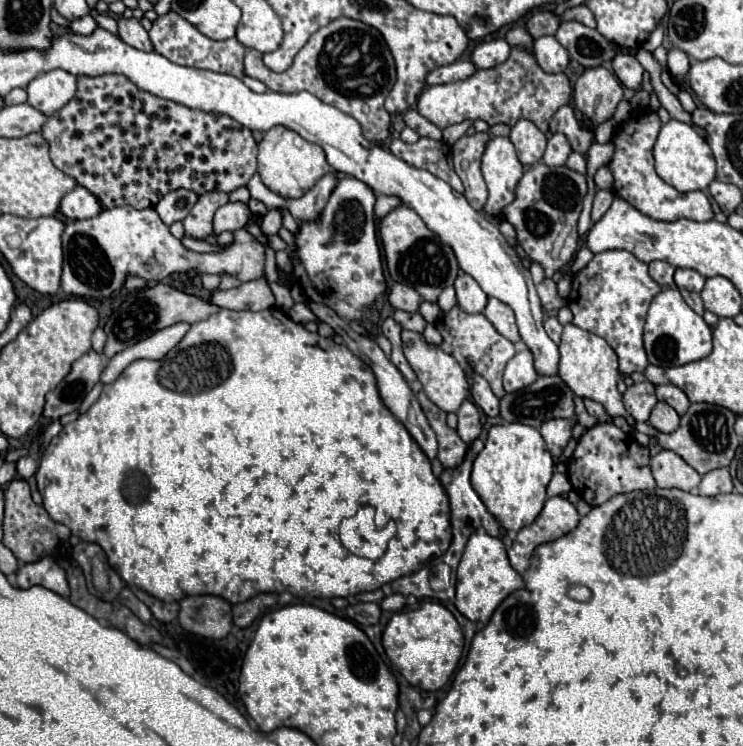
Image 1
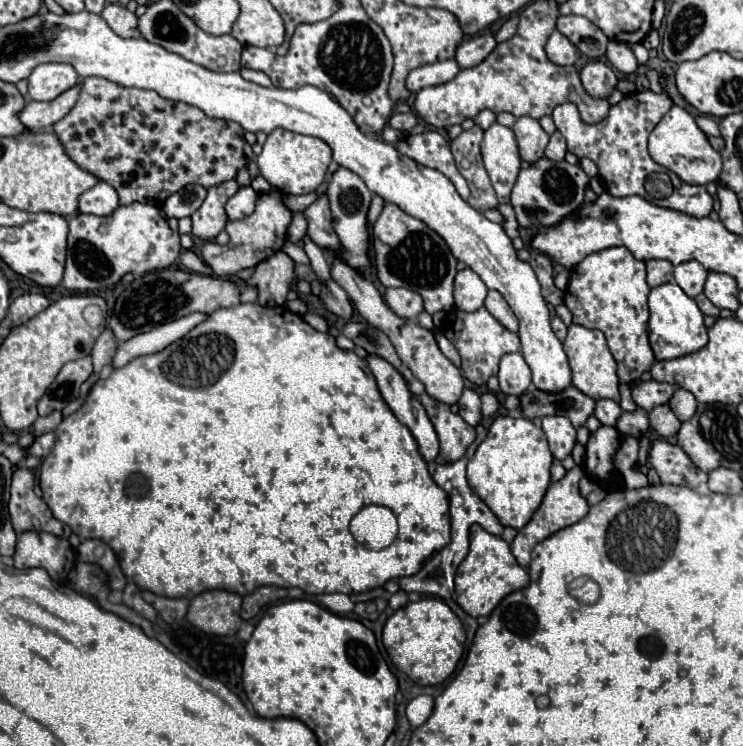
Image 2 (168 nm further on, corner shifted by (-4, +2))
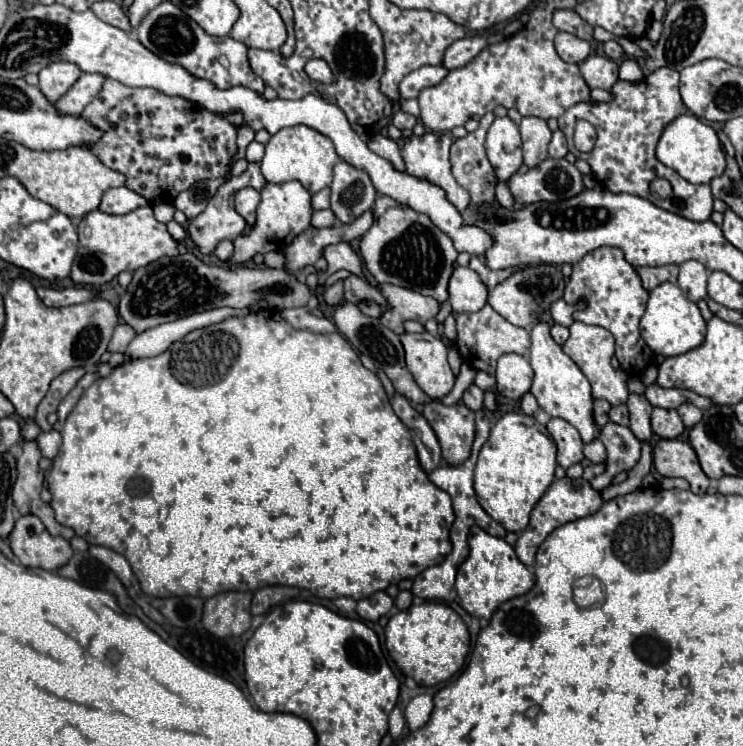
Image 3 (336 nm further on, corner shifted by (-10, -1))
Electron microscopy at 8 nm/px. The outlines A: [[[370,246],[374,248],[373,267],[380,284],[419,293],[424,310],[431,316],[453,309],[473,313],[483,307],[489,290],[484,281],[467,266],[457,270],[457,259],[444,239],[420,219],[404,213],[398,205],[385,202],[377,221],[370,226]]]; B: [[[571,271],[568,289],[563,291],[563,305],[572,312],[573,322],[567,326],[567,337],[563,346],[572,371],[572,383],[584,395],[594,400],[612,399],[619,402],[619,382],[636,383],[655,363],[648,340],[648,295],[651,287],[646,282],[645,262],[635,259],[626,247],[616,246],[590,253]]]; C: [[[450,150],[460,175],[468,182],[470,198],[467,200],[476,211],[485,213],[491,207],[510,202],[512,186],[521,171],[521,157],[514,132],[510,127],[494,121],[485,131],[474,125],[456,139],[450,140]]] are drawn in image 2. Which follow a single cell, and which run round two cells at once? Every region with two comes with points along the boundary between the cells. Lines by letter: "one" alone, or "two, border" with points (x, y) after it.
A: two, border (457, 270), (452, 283), (452, 296), (455, 308)
B: two, border (573, 322), (588, 328), (597, 328), (603, 334), (615, 361), (619, 381)
C: two, border (484, 131), (480, 143), (480, 153), (491, 187), (499, 203)

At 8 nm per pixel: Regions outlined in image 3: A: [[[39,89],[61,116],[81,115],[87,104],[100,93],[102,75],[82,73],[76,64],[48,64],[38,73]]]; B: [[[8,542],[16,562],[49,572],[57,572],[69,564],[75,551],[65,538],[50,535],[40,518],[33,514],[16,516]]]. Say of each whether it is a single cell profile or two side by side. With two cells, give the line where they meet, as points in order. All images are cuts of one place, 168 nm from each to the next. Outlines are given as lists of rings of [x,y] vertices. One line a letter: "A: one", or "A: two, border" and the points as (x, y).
A: two, border (83, 73), (68, 90), (53, 105)
B: one

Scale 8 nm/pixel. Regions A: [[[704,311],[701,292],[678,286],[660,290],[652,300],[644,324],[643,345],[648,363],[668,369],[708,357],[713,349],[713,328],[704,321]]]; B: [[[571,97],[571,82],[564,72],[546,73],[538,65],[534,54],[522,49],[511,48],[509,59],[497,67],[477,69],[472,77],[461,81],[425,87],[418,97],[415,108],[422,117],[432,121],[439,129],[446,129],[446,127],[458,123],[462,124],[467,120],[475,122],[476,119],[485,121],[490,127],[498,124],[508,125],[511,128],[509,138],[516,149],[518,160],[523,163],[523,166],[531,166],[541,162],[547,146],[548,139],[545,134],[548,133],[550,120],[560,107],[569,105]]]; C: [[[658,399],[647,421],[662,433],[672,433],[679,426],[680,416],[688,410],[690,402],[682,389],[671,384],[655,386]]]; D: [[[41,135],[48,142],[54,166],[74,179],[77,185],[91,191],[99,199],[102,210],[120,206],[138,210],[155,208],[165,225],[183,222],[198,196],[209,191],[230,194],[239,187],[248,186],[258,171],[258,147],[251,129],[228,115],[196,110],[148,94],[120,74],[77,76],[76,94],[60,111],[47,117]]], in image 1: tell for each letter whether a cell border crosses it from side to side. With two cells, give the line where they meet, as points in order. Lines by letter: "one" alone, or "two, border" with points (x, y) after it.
A: two, border (673, 287), (690, 307), (702, 315)
B: two, border (511, 128), (521, 118), (527, 118), (544, 134)
C: two, border (658, 402), (660, 400), (667, 402), (679, 416)
D: two, border (198, 195), (188, 188), (175, 188), (170, 190), (155, 207)

